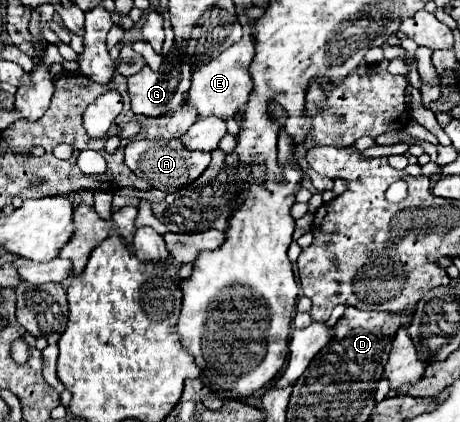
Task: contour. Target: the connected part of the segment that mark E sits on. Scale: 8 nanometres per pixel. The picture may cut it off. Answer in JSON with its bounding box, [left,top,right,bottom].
[186,37,254,119]

